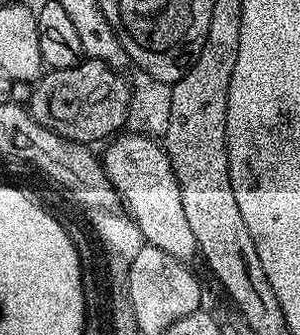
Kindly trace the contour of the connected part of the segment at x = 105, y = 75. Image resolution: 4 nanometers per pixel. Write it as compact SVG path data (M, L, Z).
M89 58L71 68L47 71L34 84L34 93L28 105L30 117L78 144L93 145L94 140L105 141L126 128L132 84L122 75L119 69Z

